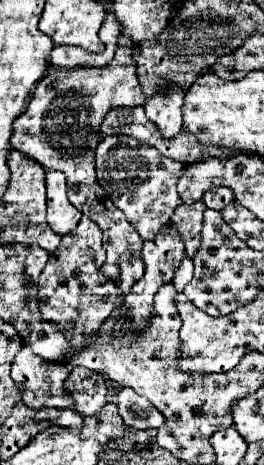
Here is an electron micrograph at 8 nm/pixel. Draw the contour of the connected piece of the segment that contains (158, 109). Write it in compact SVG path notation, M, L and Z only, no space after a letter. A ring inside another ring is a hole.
M174 84L146 100L146 116L158 126L162 138L174 138L182 130L182 104L184 92Z

